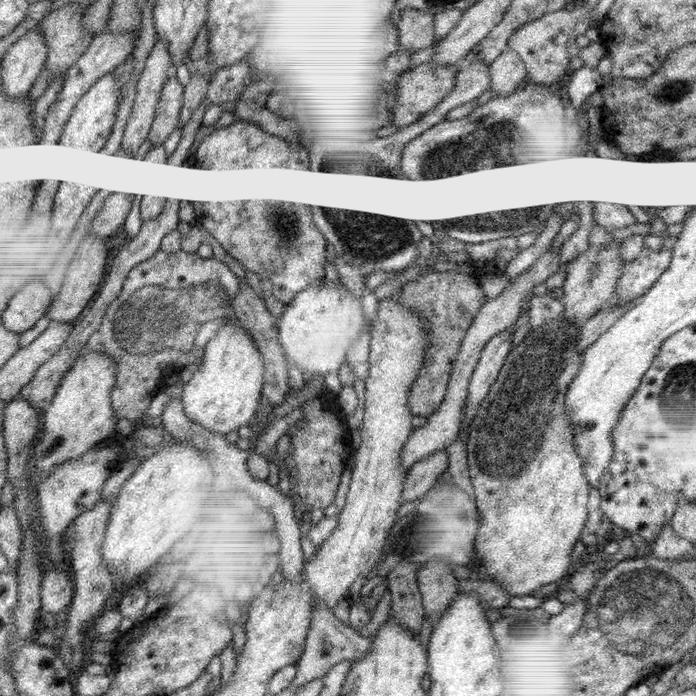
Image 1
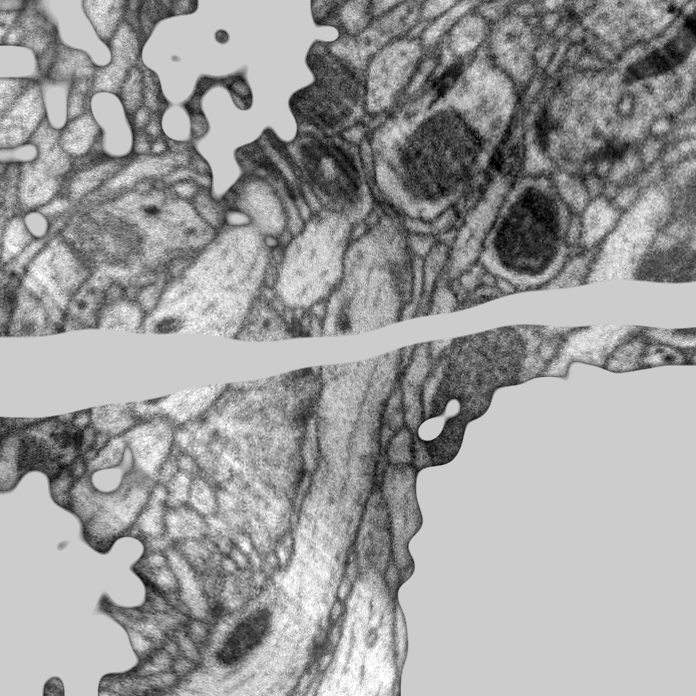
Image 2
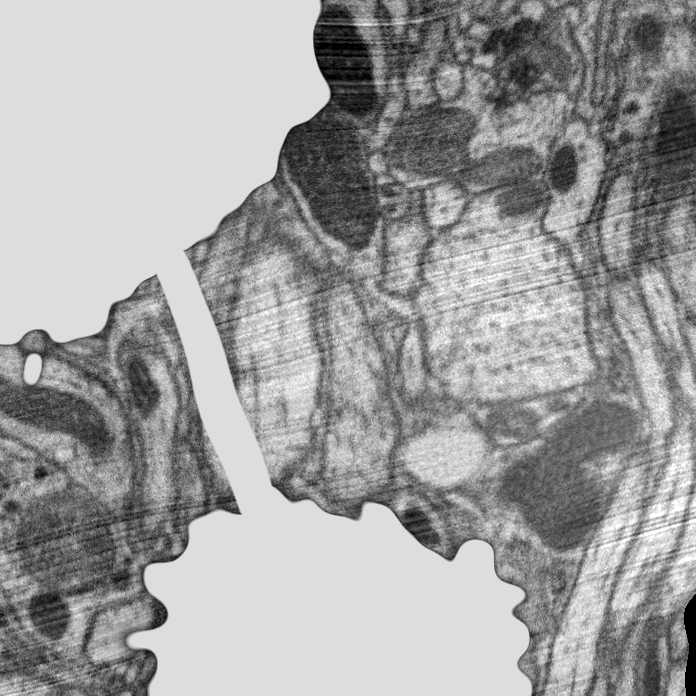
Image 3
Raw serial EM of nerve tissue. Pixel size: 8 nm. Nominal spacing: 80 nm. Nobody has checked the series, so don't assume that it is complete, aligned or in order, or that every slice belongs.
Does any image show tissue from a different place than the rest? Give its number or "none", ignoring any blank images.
3

